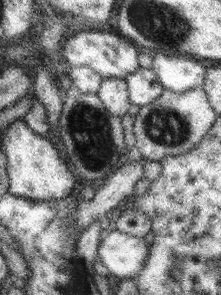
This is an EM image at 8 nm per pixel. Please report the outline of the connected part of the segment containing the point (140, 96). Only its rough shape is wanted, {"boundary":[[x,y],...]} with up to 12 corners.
{"boundary":[[138,67],[124,81],[139,108],[163,90],[151,69]]}

